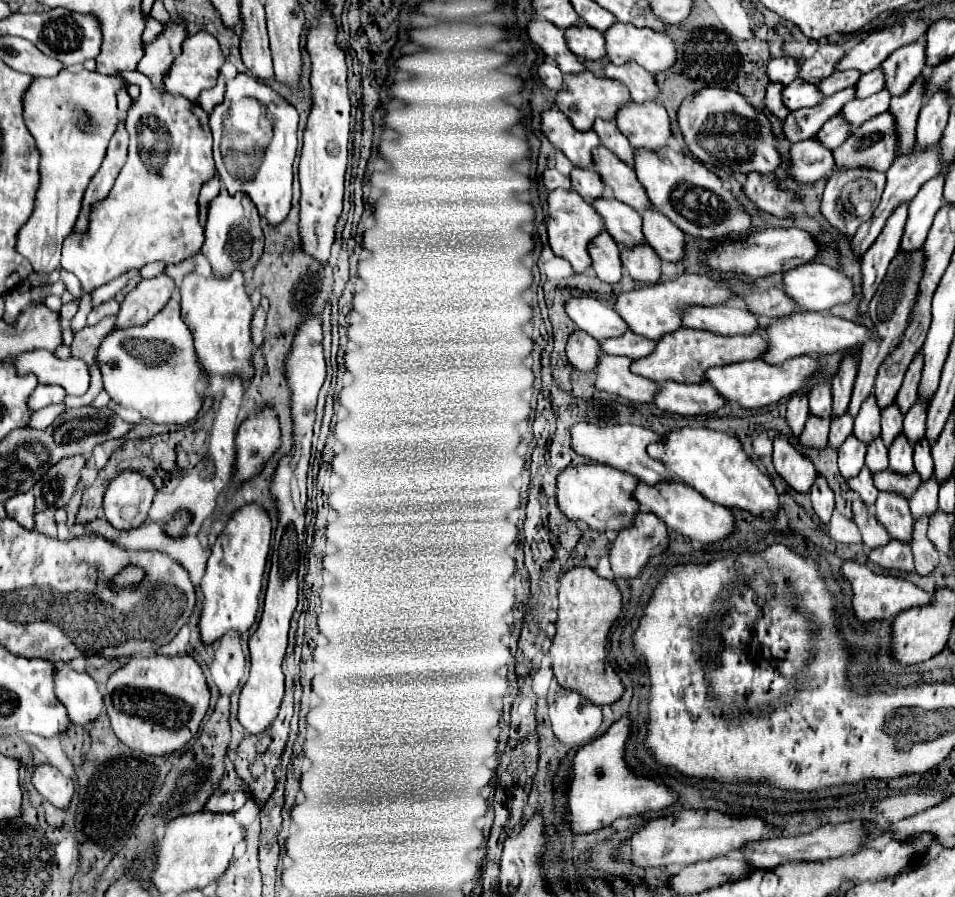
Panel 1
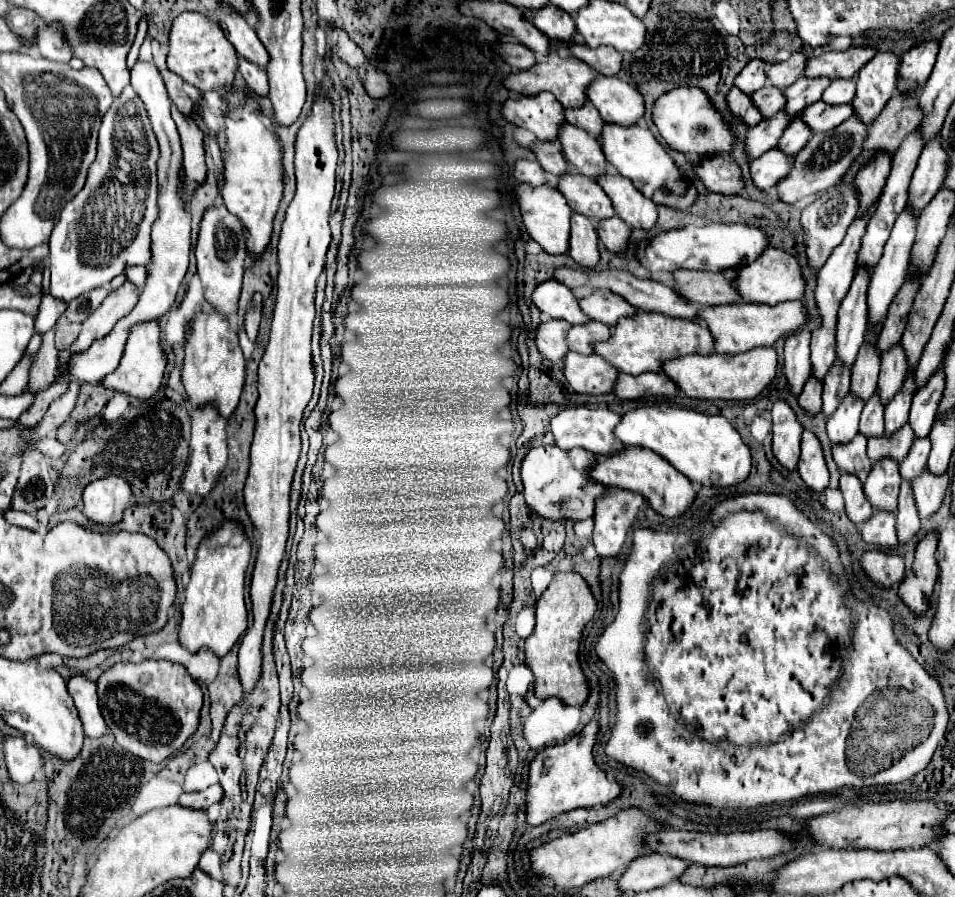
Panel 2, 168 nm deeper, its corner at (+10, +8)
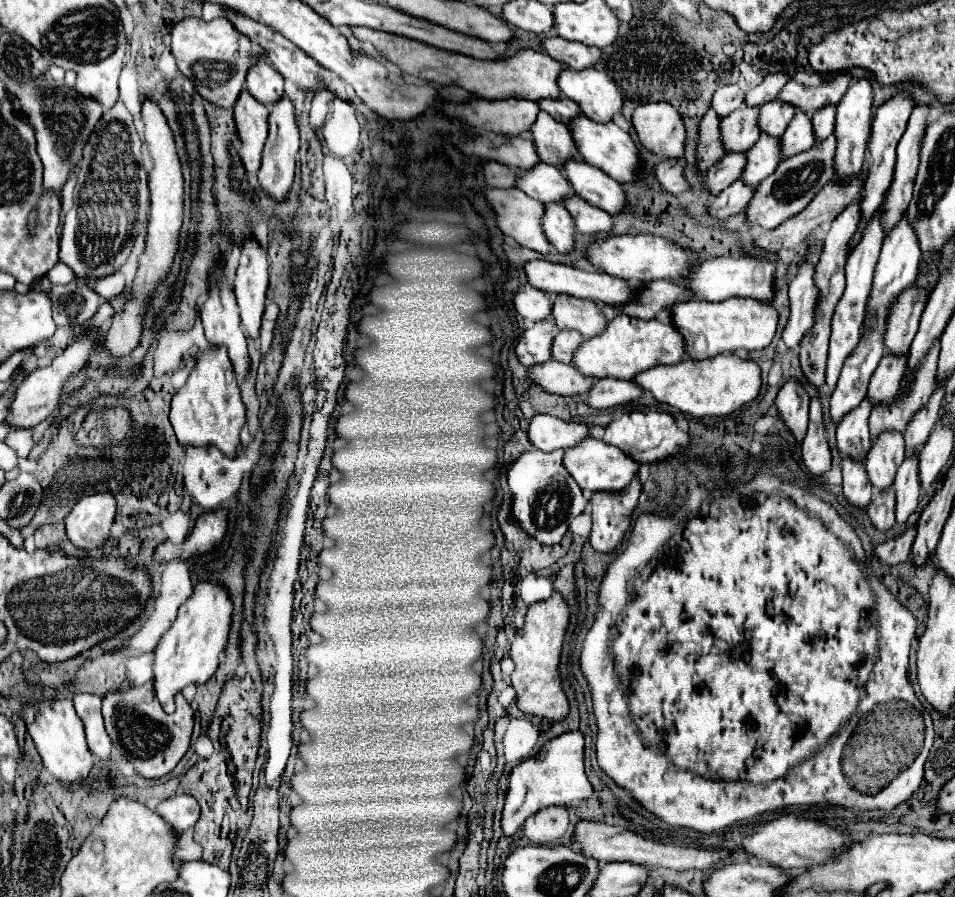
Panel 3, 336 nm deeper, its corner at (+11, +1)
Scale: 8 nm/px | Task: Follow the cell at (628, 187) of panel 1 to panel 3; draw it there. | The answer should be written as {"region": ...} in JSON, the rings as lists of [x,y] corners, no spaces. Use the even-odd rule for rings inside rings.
{"region":[[[539,112],[537,122],[533,124],[533,140],[537,146],[537,154],[543,162],[563,168],[563,160],[571,160],[571,156],[579,156],[575,148],[575,140],[571,140],[571,132],[565,124],[553,120],[547,112]]]}

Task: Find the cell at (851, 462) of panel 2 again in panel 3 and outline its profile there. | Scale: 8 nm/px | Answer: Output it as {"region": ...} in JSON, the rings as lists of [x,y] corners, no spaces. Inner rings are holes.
{"region":[[[867,400],[861,402],[859,408],[849,412],[837,426],[837,450],[841,458],[851,456],[859,462],[863,462],[863,456],[867,456],[867,448],[871,448],[869,438],[869,414],[871,404]]]}

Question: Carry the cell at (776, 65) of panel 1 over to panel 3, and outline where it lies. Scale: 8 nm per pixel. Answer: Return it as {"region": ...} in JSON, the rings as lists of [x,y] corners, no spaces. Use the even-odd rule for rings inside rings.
{"region":[[[727,84],[727,86],[721,86],[715,96],[713,96],[713,102],[711,102],[711,108],[717,112],[719,118],[731,114],[733,110],[737,110],[741,104],[743,104],[743,96],[745,92],[739,88],[739,84]]]}

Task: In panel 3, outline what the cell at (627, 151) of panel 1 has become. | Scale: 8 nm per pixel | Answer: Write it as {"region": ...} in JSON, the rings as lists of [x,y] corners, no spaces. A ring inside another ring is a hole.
{"region":[[[545,98],[545,100],[539,100],[539,106],[541,110],[549,112],[555,120],[563,122],[563,124],[569,124],[575,116],[579,116],[579,104],[567,100],[567,98],[559,98],[559,100],[551,100],[551,98]]]}

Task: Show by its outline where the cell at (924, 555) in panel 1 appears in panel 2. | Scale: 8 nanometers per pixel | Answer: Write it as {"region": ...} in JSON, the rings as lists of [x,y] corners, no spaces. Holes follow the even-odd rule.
{"region":[[[902,479],[902,485],[900,485],[896,529],[898,529],[898,539],[902,543],[908,541],[920,529],[920,517],[918,517],[918,511],[916,511],[912,487],[910,487],[910,481],[906,481],[906,479]]]}

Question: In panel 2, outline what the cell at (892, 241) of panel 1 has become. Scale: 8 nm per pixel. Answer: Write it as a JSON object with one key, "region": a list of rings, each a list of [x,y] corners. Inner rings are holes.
{"region":[[[858,269],[852,281],[852,287],[848,295],[844,297],[840,311],[838,311],[838,357],[842,361],[856,361],[856,349],[860,349],[864,341],[866,331],[866,289],[868,289],[870,273],[864,273],[864,269]]]}

